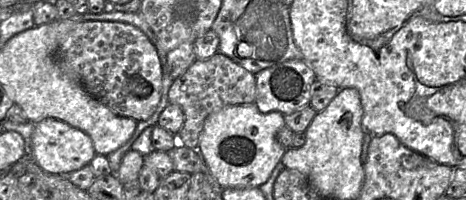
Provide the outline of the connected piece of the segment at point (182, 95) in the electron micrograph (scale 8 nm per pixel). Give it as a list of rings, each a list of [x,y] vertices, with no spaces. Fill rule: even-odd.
[[[217,52],[206,60],[195,60],[184,74],[176,78],[168,93],[171,104],[179,105],[184,112],[184,124],[176,135],[179,144],[190,149],[198,149],[200,136],[203,131],[204,122],[208,115],[229,105],[242,105],[255,103],[256,98],[256,77],[241,65],[226,55]]]

